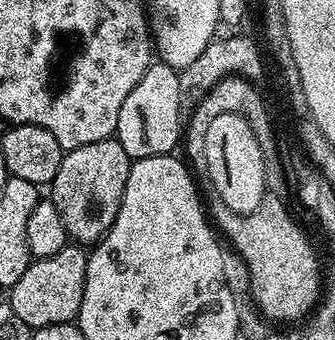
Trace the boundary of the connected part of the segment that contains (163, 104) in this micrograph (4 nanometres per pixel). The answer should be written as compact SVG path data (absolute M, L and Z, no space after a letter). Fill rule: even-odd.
M151 63L150 69L132 86L132 94L124 98L124 106L120 106L120 118L118 119L118 131L116 138L120 146L129 154L131 161L152 158L153 156L165 156L175 151L174 147L179 147L184 136L184 121L180 114L180 78L175 69L169 68L164 63Z

